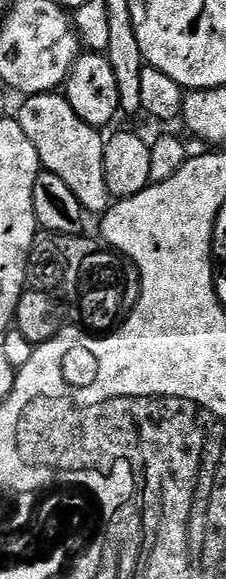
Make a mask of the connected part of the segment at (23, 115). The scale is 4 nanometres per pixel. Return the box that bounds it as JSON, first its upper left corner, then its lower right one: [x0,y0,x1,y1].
[17,93,113,215]

